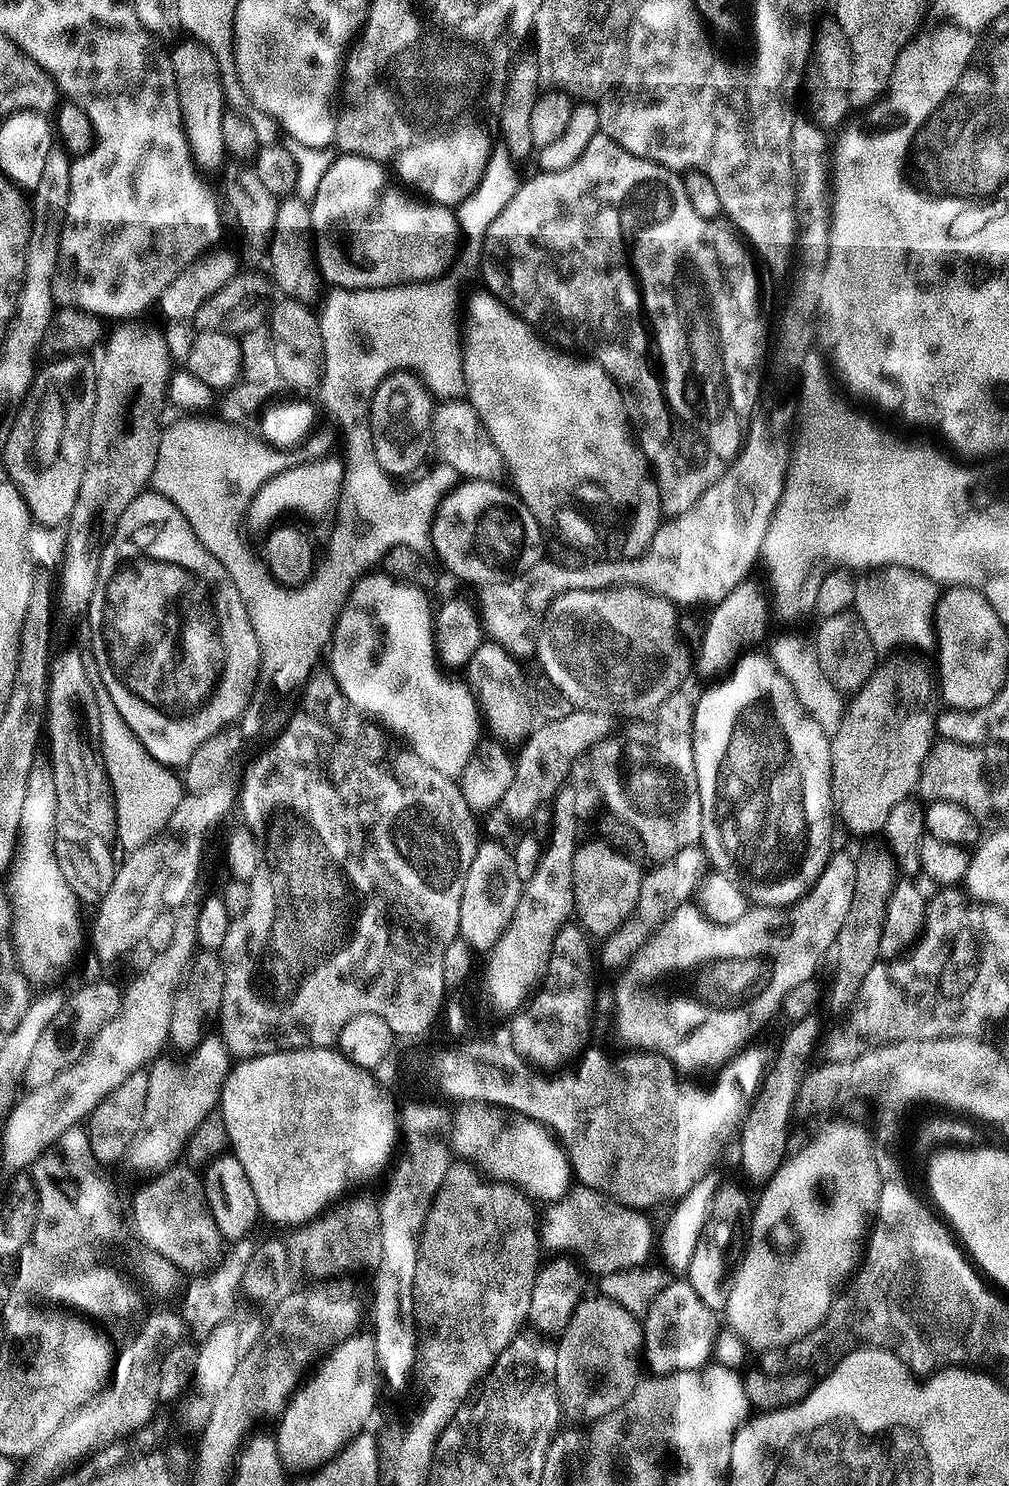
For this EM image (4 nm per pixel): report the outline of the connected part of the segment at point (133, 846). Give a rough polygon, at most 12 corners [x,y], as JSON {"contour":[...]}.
{"contour":[[115,710],[98,748],[116,804],[133,854],[181,807],[175,782]]}

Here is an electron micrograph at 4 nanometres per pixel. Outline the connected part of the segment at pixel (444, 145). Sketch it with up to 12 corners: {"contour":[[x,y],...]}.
{"contour":[[460,126],[404,145],[401,180],[439,207],[476,191],[494,142]]}

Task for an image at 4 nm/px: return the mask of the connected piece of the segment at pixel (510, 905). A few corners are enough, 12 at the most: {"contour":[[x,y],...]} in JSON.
{"contour":[[503,843],[477,847],[462,886],[460,934],[487,953],[518,906]]}

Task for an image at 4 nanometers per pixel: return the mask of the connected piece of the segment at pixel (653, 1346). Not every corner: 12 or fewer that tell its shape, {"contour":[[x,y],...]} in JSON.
{"contour":[[676,1278],[643,1313],[656,1374],[712,1360],[709,1305]]}

